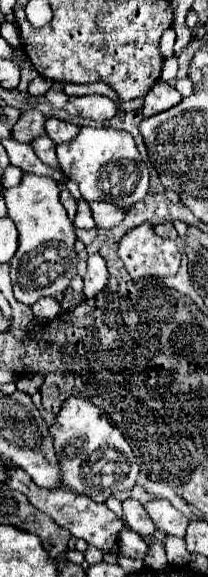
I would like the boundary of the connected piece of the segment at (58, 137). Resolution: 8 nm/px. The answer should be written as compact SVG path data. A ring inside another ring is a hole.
M49 118L45 124L45 132L55 144L65 144L65 142L71 142L79 134L79 126L63 122L59 118Z

